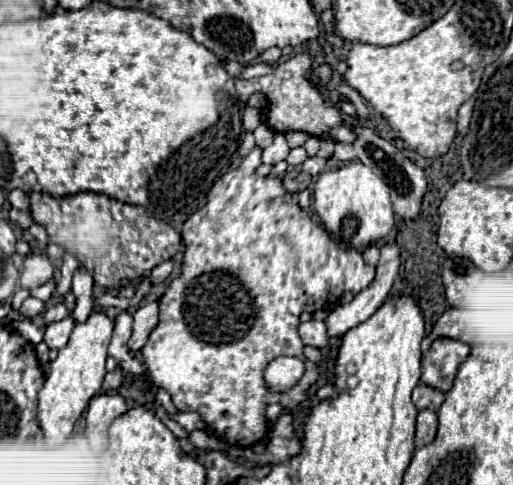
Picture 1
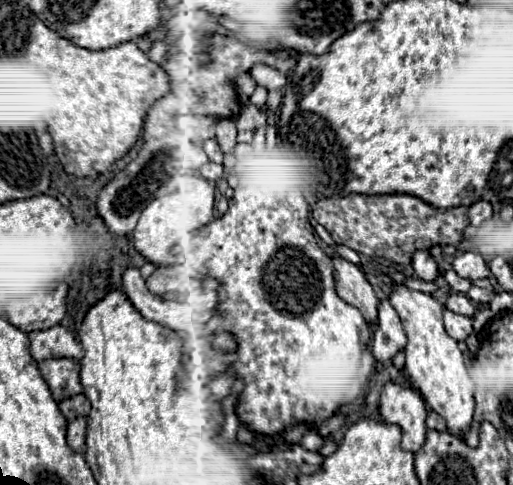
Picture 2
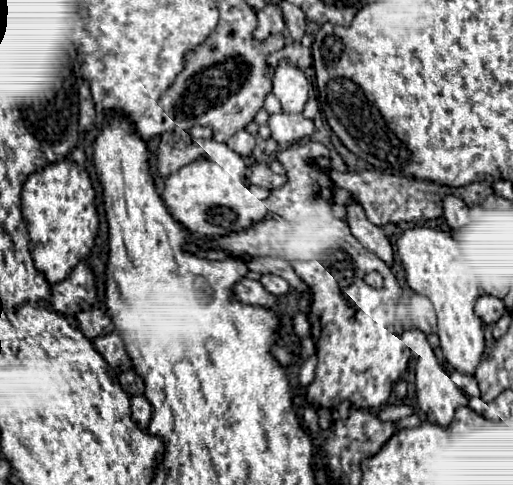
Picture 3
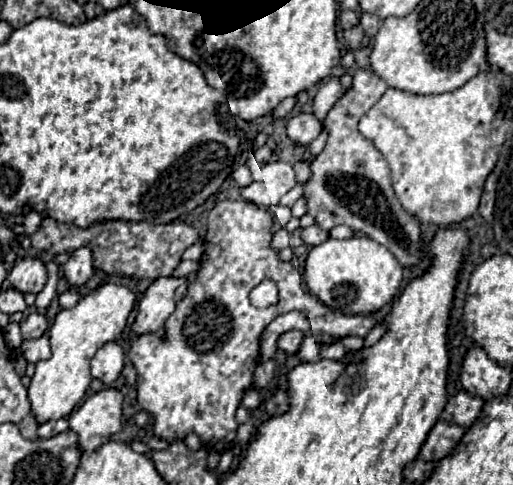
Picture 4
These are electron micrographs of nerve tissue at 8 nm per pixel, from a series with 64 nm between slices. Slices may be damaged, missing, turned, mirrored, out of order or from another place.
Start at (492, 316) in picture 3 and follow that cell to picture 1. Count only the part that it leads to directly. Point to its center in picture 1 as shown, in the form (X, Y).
(55, 337)

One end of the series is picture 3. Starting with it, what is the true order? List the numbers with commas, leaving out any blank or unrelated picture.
3, 4, 2, 1

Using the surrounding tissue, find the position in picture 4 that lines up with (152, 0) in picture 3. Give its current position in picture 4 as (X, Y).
(419, 115)

